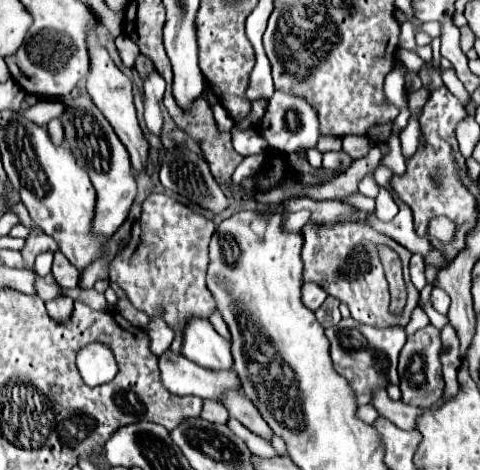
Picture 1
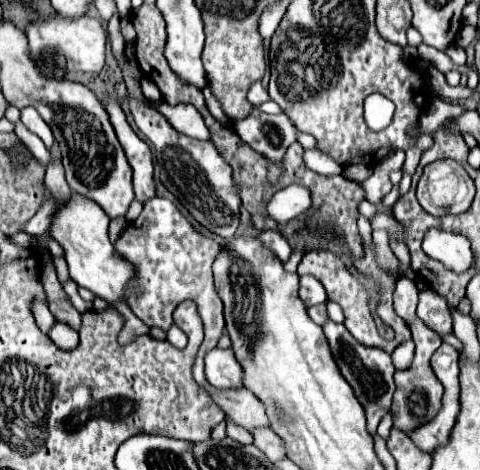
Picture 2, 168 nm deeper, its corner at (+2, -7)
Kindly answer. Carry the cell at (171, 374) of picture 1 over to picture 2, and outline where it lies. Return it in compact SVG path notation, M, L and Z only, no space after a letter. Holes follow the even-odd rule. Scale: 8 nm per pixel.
M204 384L202 388L208 392L208 396L212 396L214 404L220 406L226 418L234 420L238 426L244 426L246 430L268 426L264 404L244 386L232 390L218 390L210 384Z

